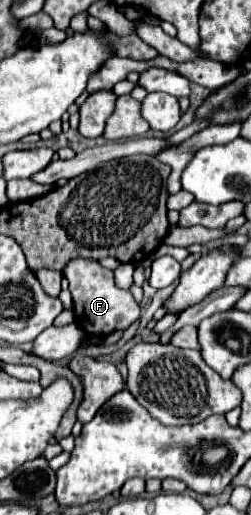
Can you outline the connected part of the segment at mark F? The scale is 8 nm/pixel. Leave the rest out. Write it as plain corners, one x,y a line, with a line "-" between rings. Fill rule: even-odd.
72,259
64,267
64,277
70,283
74,299
74,315
80,327
90,335
110,335
114,331
128,329
140,317
140,305
134,301
128,289
120,289
114,283
114,271
102,267
92,259

